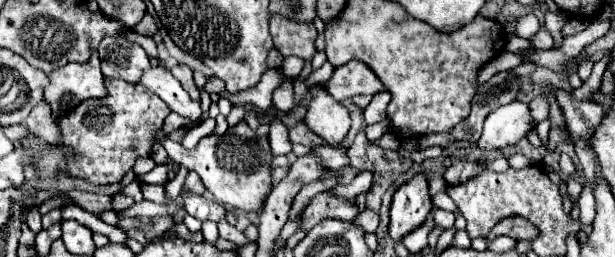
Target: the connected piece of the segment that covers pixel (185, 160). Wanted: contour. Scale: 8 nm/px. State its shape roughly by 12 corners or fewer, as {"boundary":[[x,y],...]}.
{"boundary":[[244,120],[186,150],[216,202],[258,212],[272,190],[272,150]]}

